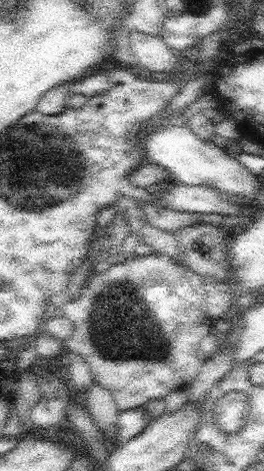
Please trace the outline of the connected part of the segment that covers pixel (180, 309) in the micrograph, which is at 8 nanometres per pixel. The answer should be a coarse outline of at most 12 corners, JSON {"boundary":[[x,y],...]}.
{"boundary":[[132,254],[62,306],[121,413],[188,386],[201,274]]}

